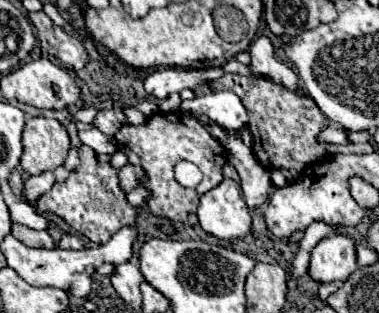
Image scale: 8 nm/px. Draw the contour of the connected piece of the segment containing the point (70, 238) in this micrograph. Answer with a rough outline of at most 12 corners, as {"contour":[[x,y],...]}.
{"contour":[[66,234],[60,248],[82,250],[86,244],[76,234]]}

